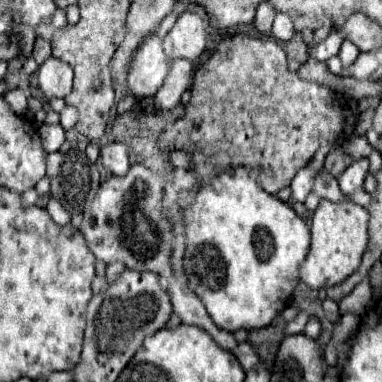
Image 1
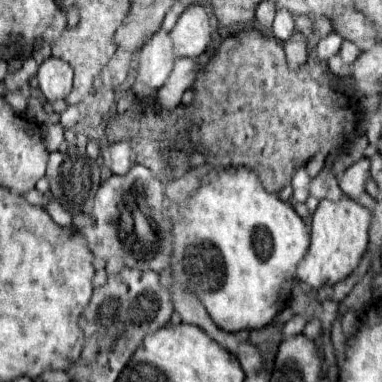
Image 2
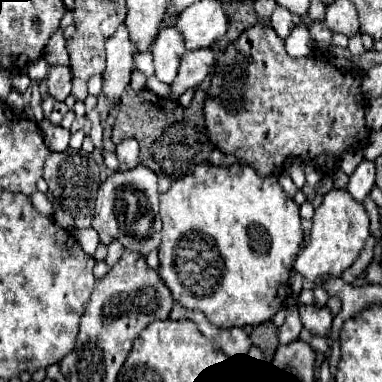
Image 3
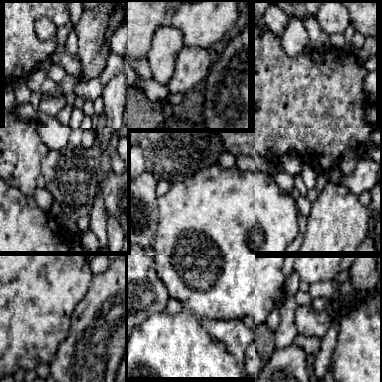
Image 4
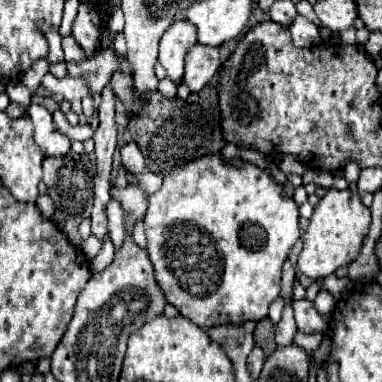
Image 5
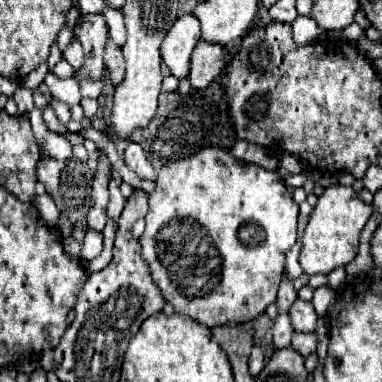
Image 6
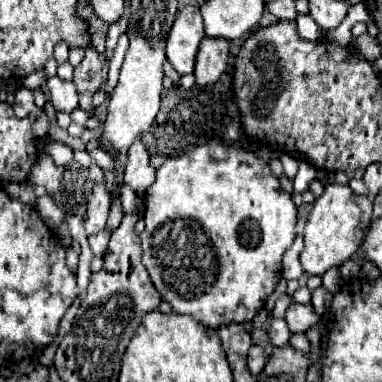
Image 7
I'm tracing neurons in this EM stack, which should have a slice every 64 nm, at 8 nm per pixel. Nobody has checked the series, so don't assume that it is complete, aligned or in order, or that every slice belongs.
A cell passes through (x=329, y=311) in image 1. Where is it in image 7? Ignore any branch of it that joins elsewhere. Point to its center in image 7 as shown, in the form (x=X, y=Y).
(x=300, y=318)

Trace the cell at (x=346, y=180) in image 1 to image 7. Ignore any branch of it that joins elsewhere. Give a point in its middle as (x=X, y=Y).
(x=376, y=178)

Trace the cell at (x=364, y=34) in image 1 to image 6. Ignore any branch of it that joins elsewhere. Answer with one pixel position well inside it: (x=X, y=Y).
(x=330, y=12)

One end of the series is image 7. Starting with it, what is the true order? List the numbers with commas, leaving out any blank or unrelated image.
7, 6, 5, 4, 3, 2, 1

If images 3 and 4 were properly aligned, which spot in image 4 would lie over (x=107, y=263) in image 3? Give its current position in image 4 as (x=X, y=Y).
(x=104, y=264)

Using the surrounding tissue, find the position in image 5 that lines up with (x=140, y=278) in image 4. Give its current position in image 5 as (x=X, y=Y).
(x=140, y=284)

